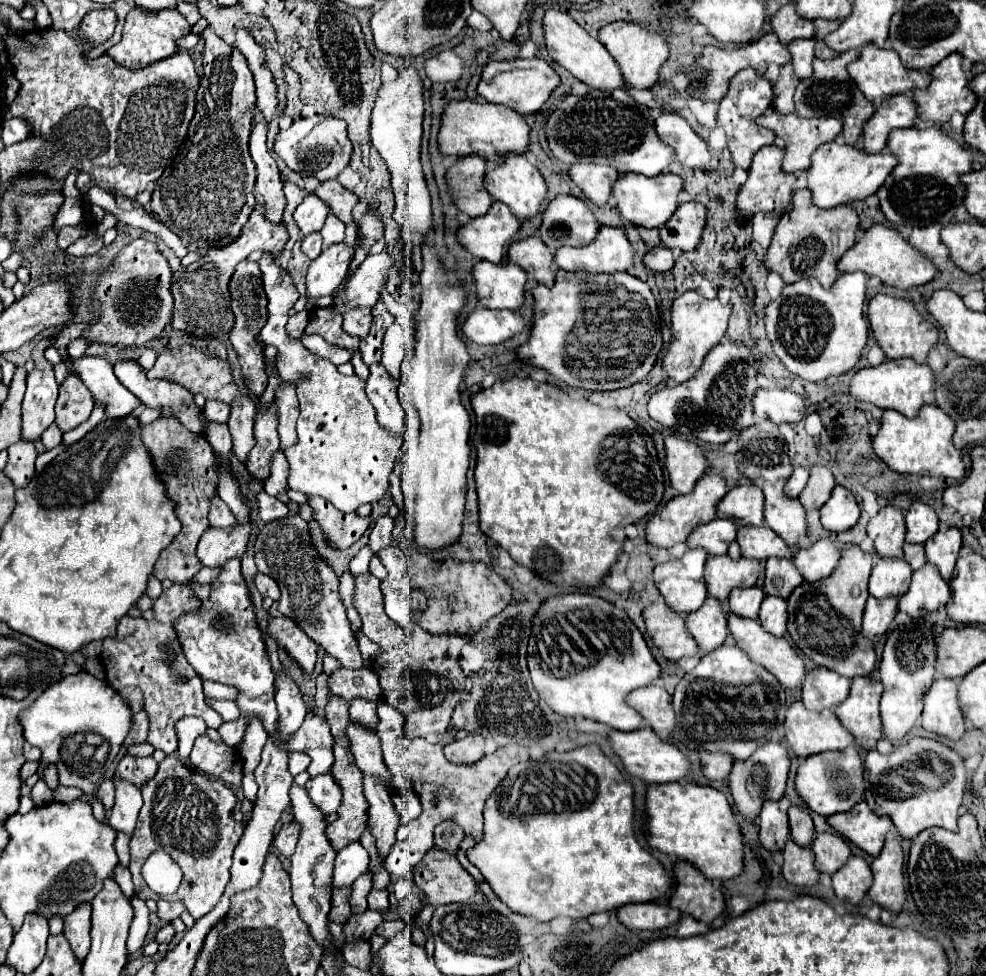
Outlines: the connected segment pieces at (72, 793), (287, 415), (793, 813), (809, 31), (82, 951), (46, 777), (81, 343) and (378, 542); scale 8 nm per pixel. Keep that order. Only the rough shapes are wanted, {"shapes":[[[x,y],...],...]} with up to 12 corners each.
{"shapes":[[[59,788],[57,802],[73,802],[81,796],[79,788]],[[285,382],[275,392],[279,408],[279,450],[297,442],[299,402]],[[789,806],[791,838],[809,846],[815,834],[809,810]],[[793,2],[773,14],[771,26],[785,46],[791,36],[815,36],[813,22]],[[91,904],[63,916],[63,936],[77,958],[89,948]],[[45,764],[41,774],[43,782],[57,790],[59,776],[55,764]],[[73,340],[67,346],[73,358],[83,358],[89,350],[91,342],[85,340]],[[393,518],[373,522],[369,546],[375,554],[391,542]]]}

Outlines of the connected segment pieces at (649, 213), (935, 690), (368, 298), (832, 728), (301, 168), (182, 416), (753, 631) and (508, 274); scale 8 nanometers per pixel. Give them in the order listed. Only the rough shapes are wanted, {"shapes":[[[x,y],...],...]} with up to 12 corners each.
{"shapes":[[[619,174],[613,196],[627,222],[661,228],[683,180]],[[943,676],[925,696],[923,728],[951,740],[965,732],[957,680]],[[387,250],[369,254],[353,272],[341,314],[375,306],[395,260]],[[791,704],[783,726],[799,758],[855,744],[835,712]],[[319,114],[281,130],[291,170],[337,178],[351,160],[343,120]],[[137,360],[113,364],[119,382],[145,406],[163,408],[203,436],[193,394],[149,380]],[[729,614],[743,652],[785,688],[799,688],[807,668],[785,638],[757,620]],[[517,264],[473,268],[485,308],[517,310],[527,274]]]}

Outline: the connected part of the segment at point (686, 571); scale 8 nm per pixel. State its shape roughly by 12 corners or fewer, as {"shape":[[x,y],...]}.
{"shape":[[707,552],[655,566],[655,586],[683,616],[707,598]]}

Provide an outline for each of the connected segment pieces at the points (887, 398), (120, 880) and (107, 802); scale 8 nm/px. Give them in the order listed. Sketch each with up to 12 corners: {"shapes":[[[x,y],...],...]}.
{"shapes":[[[885,360],[853,376],[851,394],[909,418],[933,392],[933,370]],[[118,863],[113,874],[123,893],[132,900],[136,891],[129,869]],[[113,780],[99,784],[97,798],[105,808],[113,806],[115,784]]]}

